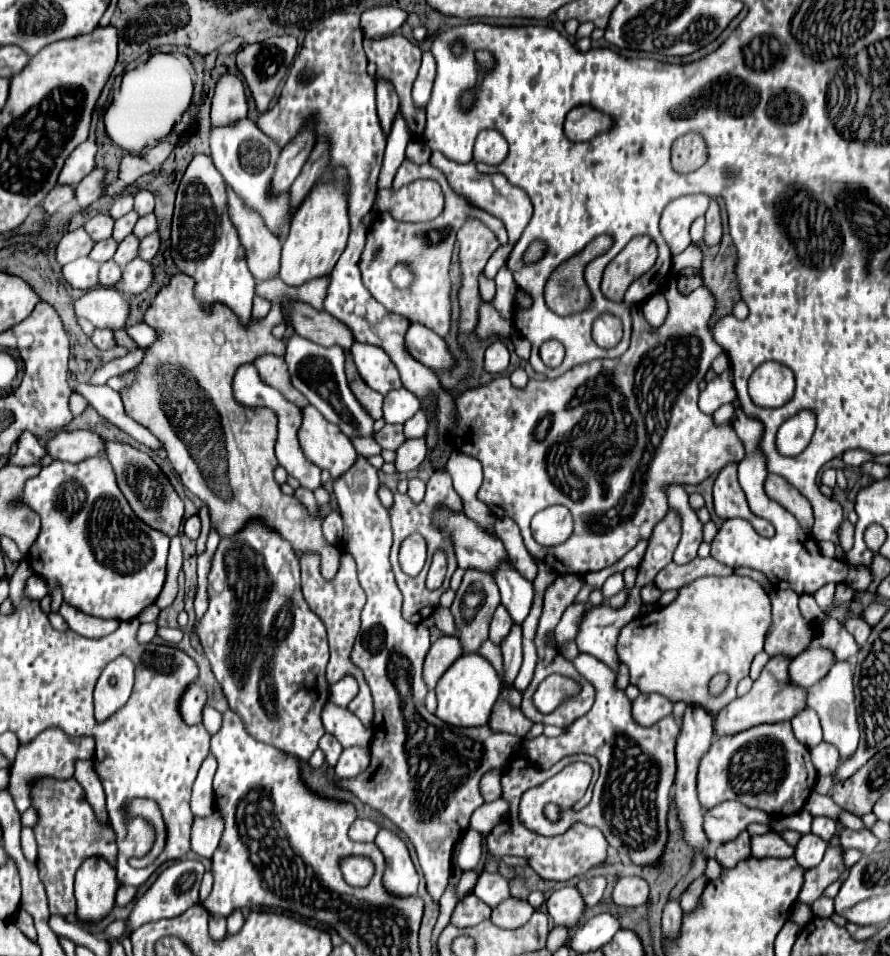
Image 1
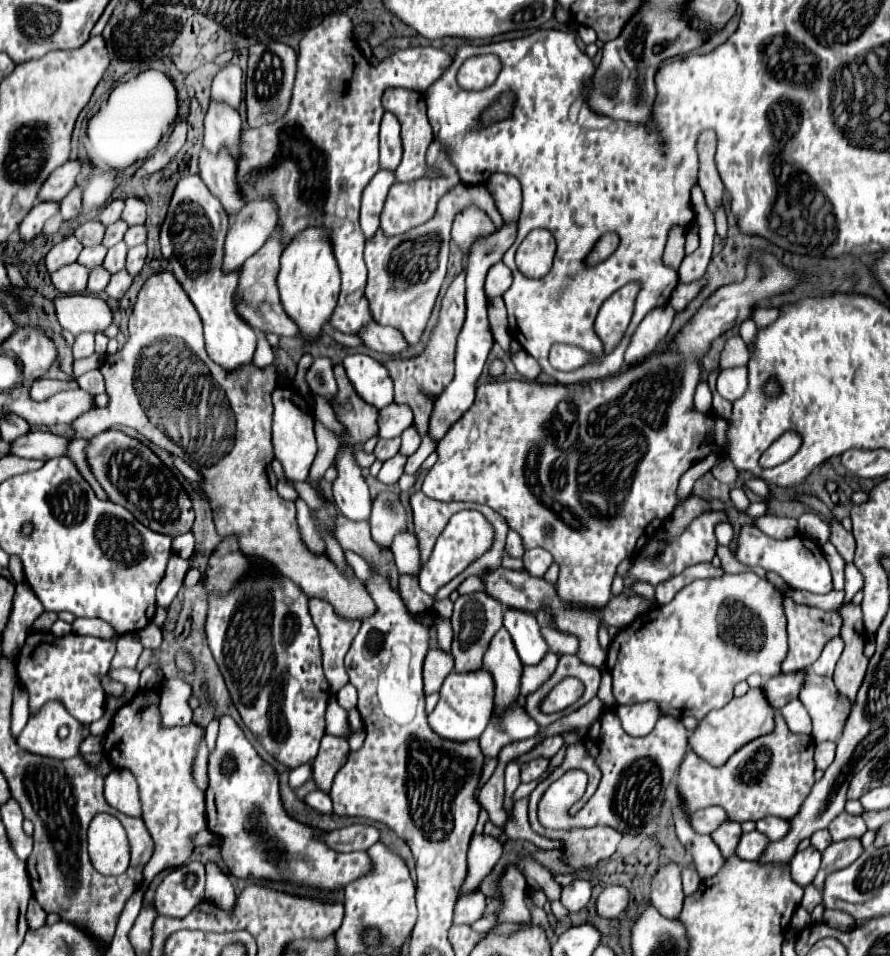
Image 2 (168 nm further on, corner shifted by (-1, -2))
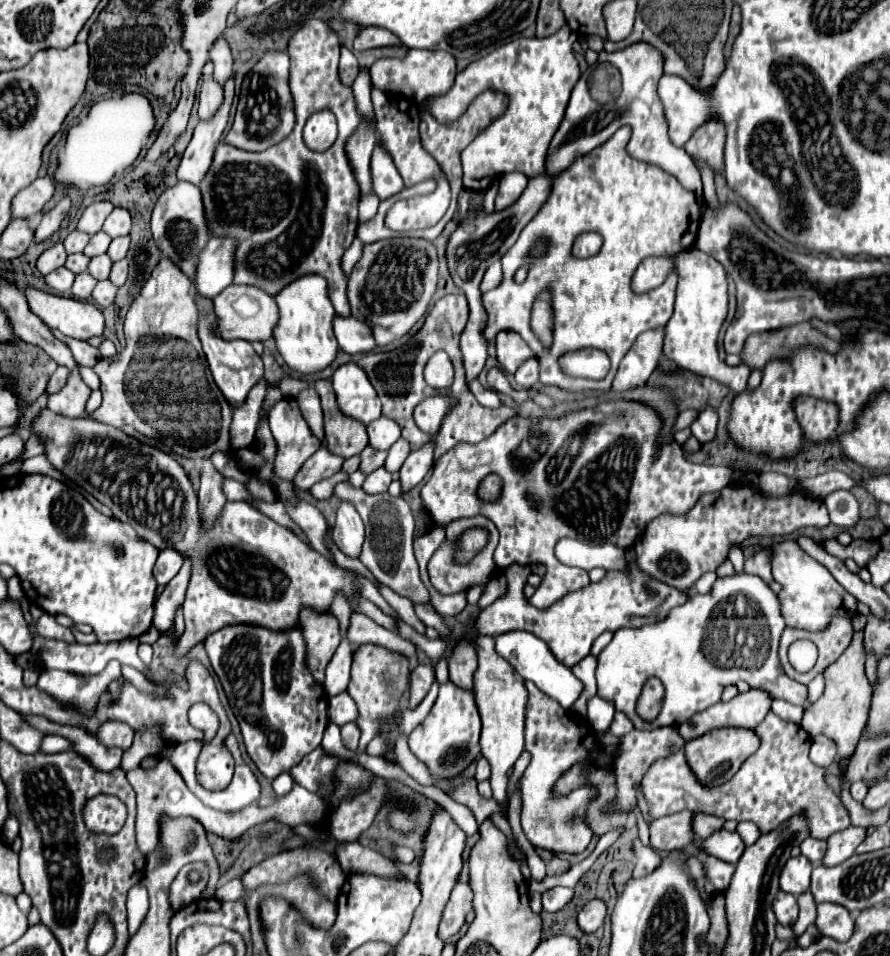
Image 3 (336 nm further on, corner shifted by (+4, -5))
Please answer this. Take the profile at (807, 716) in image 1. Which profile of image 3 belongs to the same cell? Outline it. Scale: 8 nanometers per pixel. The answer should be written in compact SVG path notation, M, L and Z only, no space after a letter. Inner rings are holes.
M778 699L772 703L772 711L774 711L780 719L784 719L784 721L792 721L792 723L796 723L796 725L802 721L802 713L804 713L802 707L788 705L786 701L778 701Z

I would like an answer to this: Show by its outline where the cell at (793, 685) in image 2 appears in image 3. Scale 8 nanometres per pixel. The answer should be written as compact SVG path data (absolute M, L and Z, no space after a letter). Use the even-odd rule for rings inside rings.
M750 689L746 693L738 693L730 703L716 703L702 713L696 713L692 719L684 721L678 731L680 735L690 741L698 735L714 727L746 727L754 729L770 711L772 697L762 689Z

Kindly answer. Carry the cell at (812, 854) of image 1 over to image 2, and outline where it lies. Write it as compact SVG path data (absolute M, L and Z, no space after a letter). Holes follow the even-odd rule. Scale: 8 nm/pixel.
M809 846L807 850L801 850L791 858L789 872L791 872L793 880L805 888L813 882L817 870L819 870L819 862L821 862L821 852L815 850L813 846Z

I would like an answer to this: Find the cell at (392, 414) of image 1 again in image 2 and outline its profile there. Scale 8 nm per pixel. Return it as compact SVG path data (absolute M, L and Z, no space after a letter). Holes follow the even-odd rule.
M389 404L379 410L379 438L397 438L413 424L413 412L405 404Z

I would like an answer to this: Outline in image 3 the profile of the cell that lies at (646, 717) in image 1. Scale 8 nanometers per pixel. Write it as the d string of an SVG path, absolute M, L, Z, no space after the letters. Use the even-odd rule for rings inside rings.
M616 713L616 715L614 715L614 721L612 721L612 725L610 725L610 733L612 733L612 735L620 737L620 735L626 735L628 731L632 731L632 729L634 729L634 725L632 725L632 721L628 719L628 715L624 715L624 713Z

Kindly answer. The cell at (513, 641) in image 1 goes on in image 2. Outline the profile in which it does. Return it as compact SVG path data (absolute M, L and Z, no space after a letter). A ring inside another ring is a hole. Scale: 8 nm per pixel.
M515 704L515 708L509 708L503 716L505 718L501 722L491 720L479 738L479 746L481 752L485 752L485 758L497 758L503 746L511 744L513 740L533 738L539 732L537 722L519 704Z

